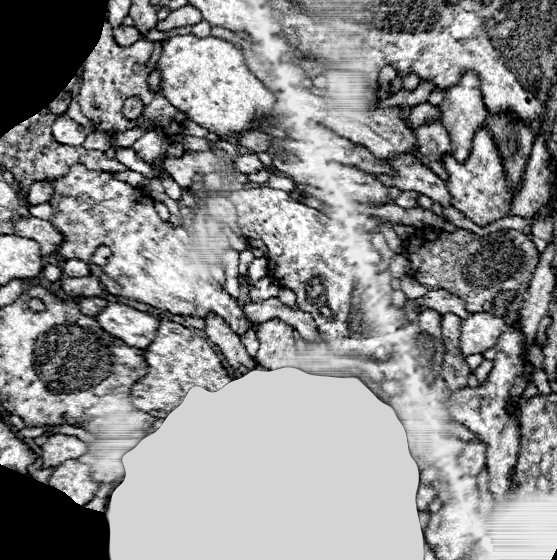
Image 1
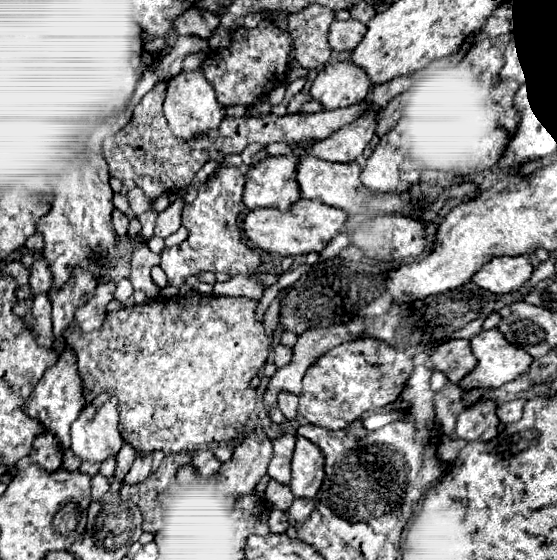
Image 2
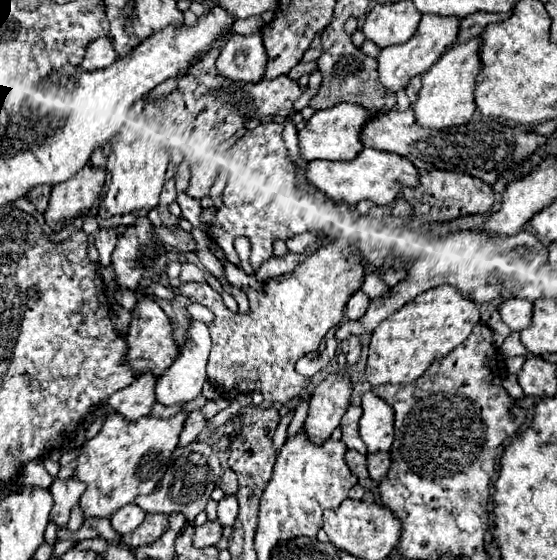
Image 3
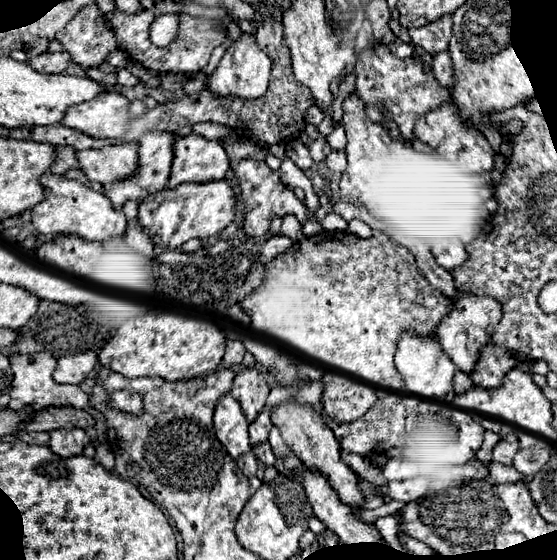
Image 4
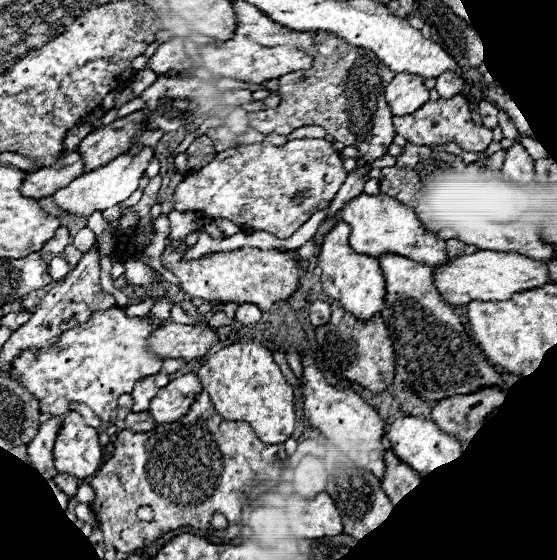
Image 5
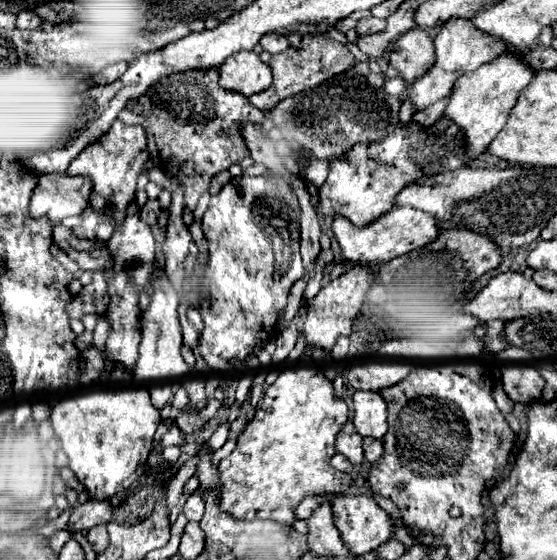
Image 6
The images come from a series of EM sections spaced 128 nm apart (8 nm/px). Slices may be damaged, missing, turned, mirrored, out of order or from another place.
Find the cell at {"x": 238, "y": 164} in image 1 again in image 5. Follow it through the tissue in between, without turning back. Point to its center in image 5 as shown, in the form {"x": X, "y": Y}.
{"x": 79, "y": 296}

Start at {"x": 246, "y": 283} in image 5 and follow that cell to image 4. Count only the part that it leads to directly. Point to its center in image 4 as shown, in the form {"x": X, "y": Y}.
{"x": 325, "y": 321}

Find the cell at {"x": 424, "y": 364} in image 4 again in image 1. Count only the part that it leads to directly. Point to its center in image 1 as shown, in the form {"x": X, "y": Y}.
{"x": 304, "y": 164}

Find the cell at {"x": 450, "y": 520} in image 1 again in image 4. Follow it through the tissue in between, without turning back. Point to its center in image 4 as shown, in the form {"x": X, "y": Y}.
{"x": 102, "y": 118}

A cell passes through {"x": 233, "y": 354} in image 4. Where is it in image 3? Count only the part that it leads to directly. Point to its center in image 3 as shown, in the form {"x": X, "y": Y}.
{"x": 351, "y": 347}

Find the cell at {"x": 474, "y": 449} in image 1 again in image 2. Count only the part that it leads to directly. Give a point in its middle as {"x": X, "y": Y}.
{"x": 344, "y": 35}

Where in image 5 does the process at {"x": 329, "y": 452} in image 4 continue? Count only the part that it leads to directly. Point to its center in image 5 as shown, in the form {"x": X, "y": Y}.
{"x": 173, "y": 340}

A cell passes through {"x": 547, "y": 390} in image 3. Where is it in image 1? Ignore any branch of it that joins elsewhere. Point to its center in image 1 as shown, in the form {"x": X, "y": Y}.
{"x": 59, "y": 448}

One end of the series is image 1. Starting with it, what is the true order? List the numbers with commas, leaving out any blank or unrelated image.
1, 6, 5, 3, 2, 4

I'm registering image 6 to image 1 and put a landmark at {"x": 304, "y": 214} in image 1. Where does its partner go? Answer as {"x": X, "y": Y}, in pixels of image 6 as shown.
{"x": 213, "y": 323}

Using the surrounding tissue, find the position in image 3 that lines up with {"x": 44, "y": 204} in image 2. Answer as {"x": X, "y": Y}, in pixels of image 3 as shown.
{"x": 100, "y": 188}

